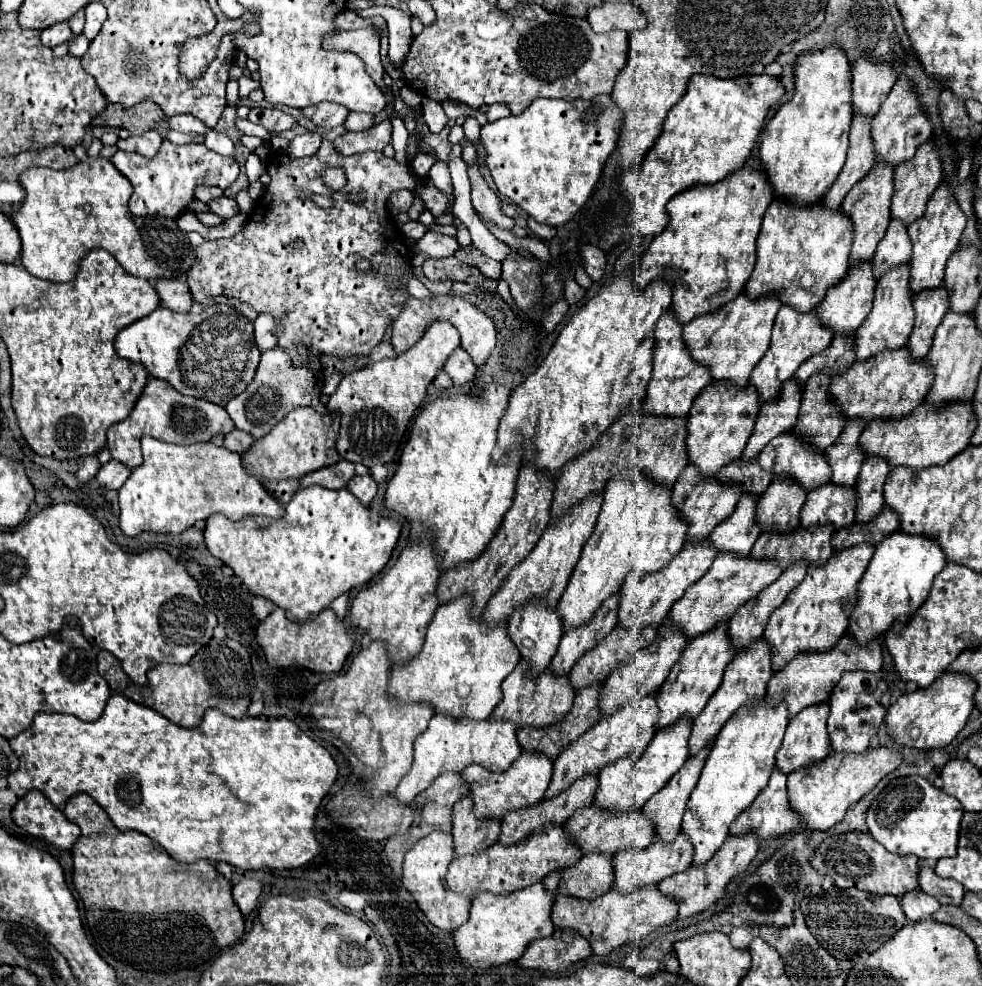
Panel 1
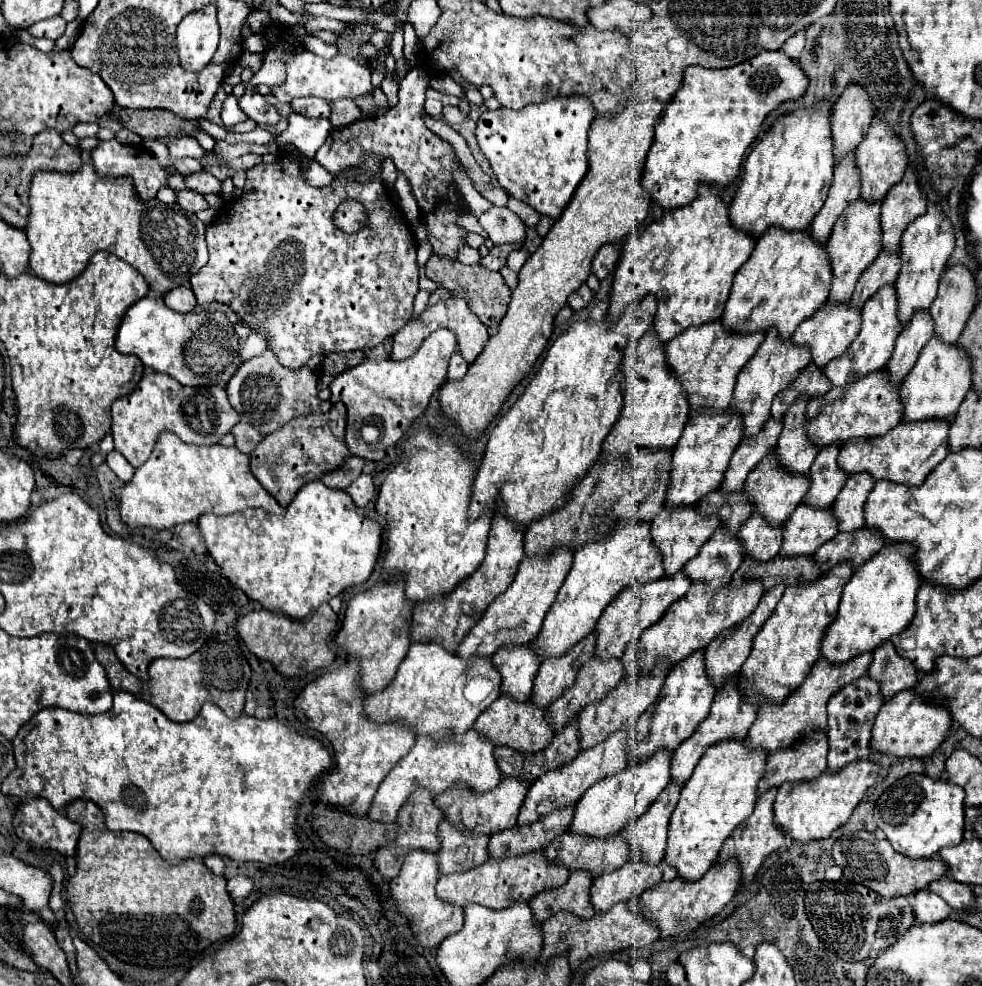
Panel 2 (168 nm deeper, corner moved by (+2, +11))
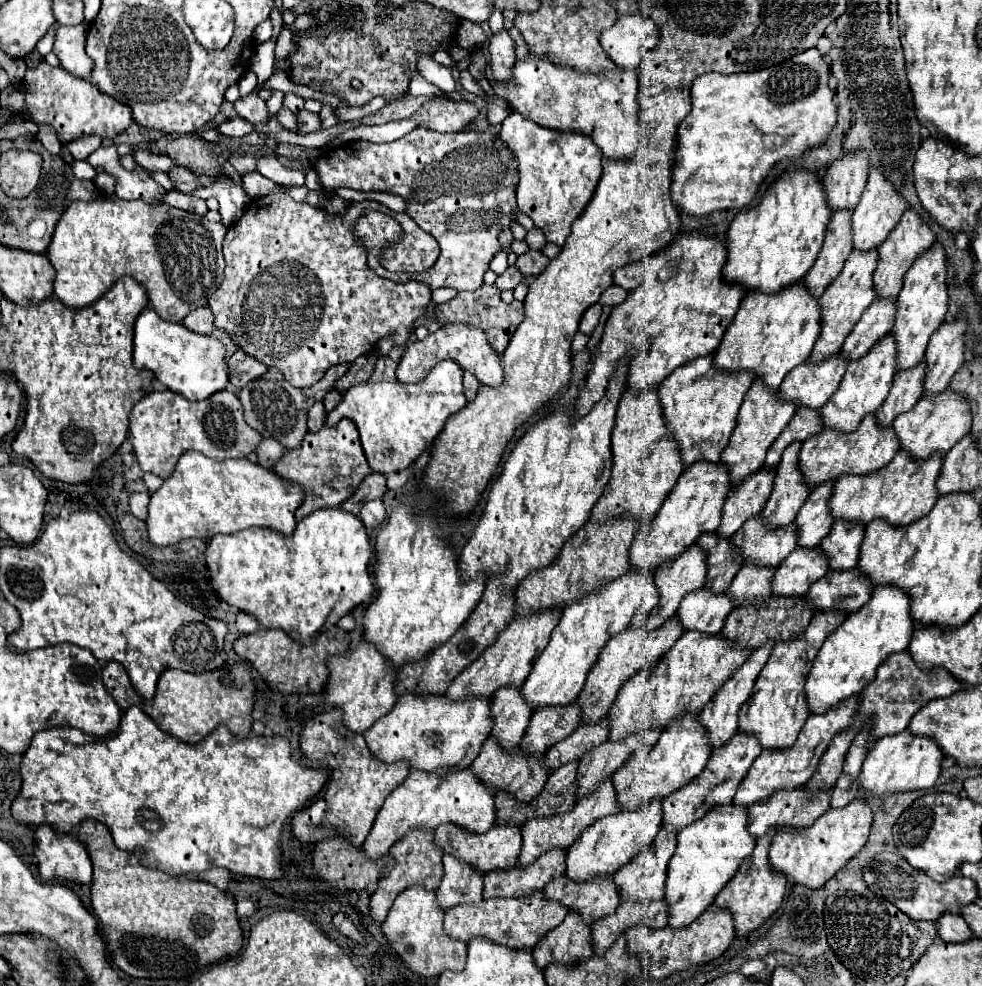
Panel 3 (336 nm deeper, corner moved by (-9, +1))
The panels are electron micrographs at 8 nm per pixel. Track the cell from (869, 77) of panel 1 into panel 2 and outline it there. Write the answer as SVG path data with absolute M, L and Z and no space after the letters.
M847 86L839 96L839 102L833 108L833 142L835 142L835 160L853 152L867 128L871 124L875 110L871 106L871 98L863 94L863 86Z

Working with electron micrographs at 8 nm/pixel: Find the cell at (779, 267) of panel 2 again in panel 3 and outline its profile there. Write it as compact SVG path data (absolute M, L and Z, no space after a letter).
M802 282L772 296L750 292L742 300L718 350L714 352L714 368L728 372L752 372L768 390L774 392L792 368L808 360L818 338L818 324L820 304L806 292Z

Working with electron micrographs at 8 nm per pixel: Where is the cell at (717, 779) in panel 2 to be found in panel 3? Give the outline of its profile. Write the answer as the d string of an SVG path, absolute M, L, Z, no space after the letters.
M718 806L712 808L702 820L686 826L678 832L676 854L668 864L668 878L664 900L668 904L668 926L684 928L696 920L710 904L714 904L718 892L734 878L742 860L750 856L756 840L746 830L746 808Z

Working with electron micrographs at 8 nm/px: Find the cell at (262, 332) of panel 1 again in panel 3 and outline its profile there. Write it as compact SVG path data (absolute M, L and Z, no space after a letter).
M236 350L230 358L228 358L228 372L230 372L230 388L244 388L250 380L256 380L258 376L262 376L268 368L258 362L256 358L244 354L242 350Z

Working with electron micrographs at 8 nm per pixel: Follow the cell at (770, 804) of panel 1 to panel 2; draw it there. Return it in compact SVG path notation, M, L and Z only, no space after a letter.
M767 790L767 794L761 794L755 802L755 810L753 814L747 818L747 822L739 824L733 834L725 840L723 848L721 848L721 854L719 854L719 862L725 862L729 858L737 858L739 864L741 864L741 870L743 870L743 880L741 884L749 884L755 876L755 872L761 868L763 860L767 854L779 850L783 844L785 844L785 834L783 830L775 830L775 822L771 822L771 806L773 806L773 800L775 800L775 792L777 790Z

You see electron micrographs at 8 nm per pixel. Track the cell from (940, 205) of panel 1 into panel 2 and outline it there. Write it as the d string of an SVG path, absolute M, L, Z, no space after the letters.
M929 206L929 210L919 216L907 230L903 232L901 238L901 258L903 266L899 270L895 288L897 288L897 298L899 298L899 320L901 324L907 324L911 320L911 314L915 310L925 310L931 306L931 302L937 296L937 282L941 272L945 270L945 264L955 248L955 230L947 214L939 206Z

